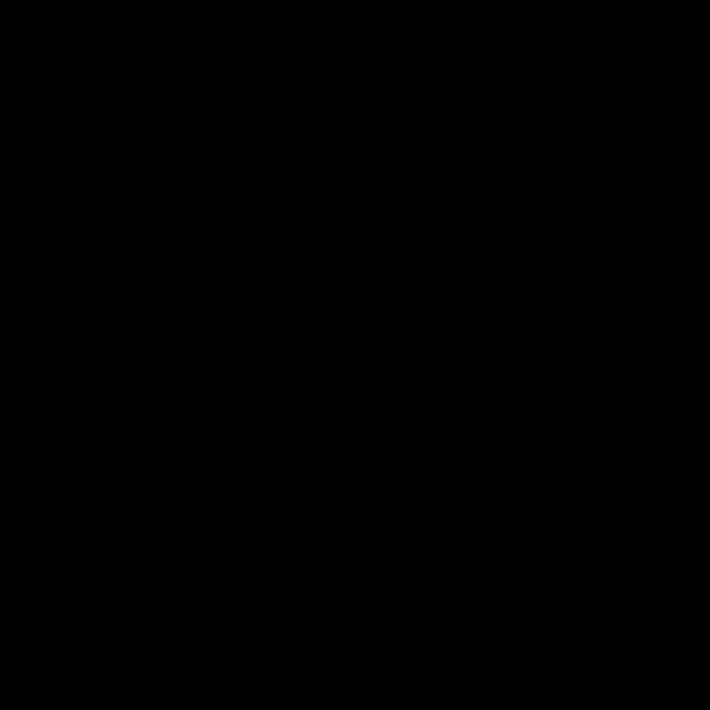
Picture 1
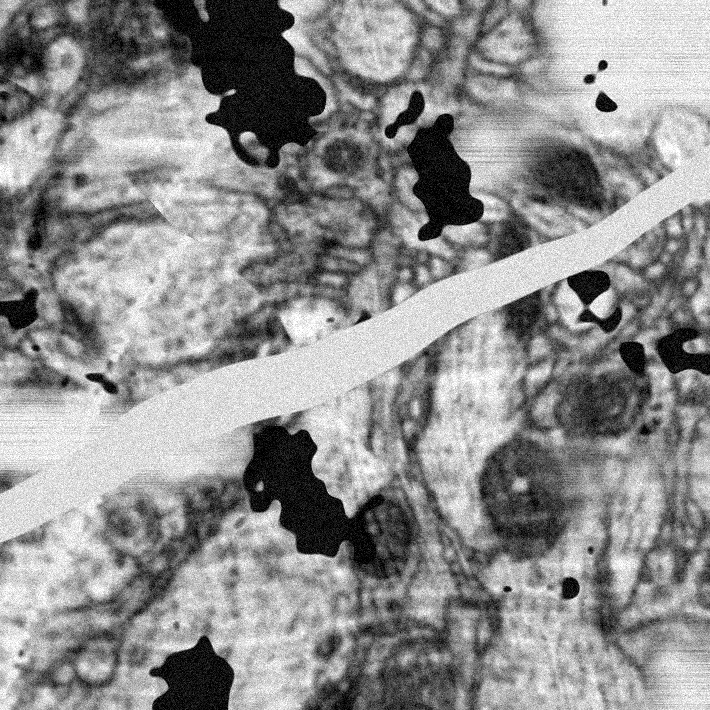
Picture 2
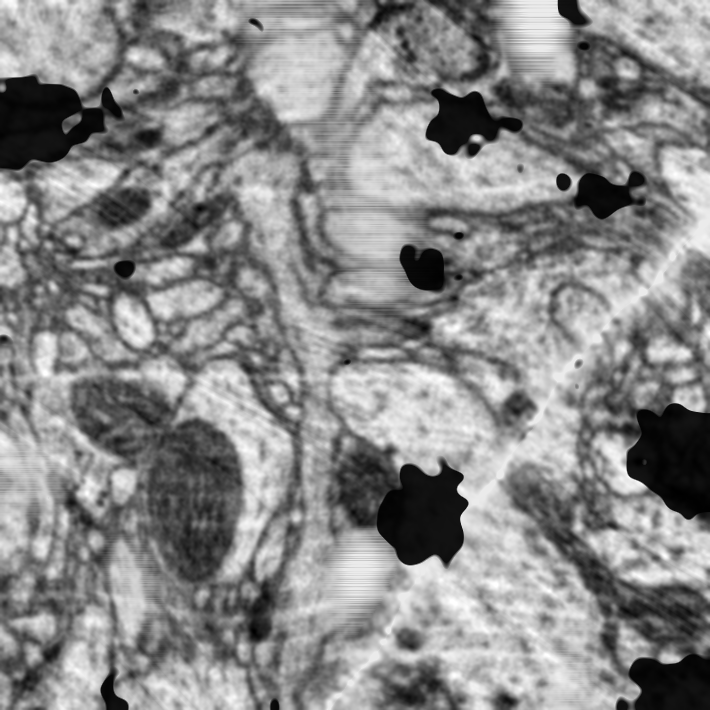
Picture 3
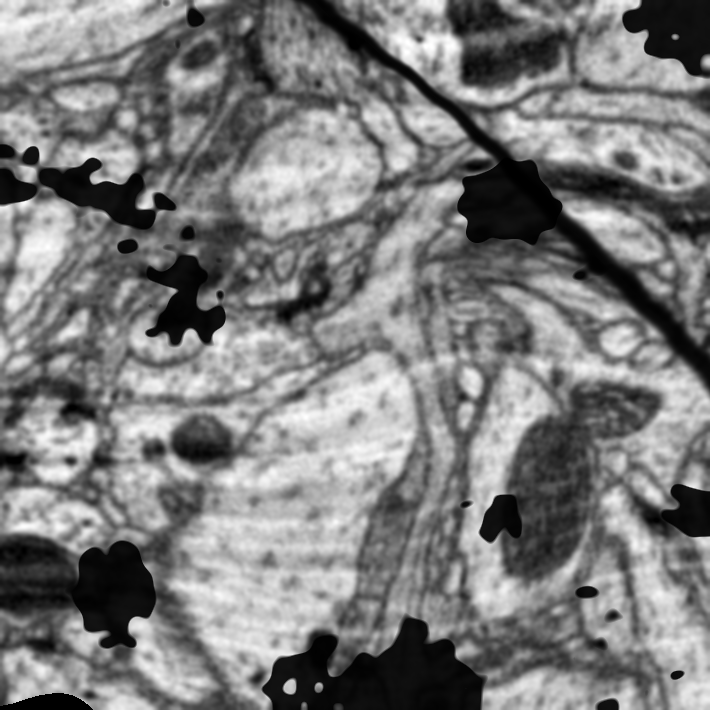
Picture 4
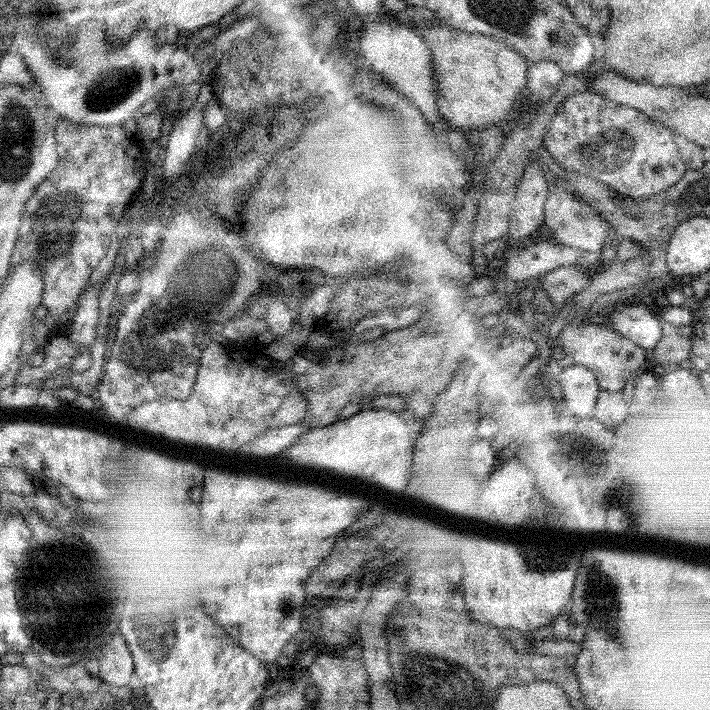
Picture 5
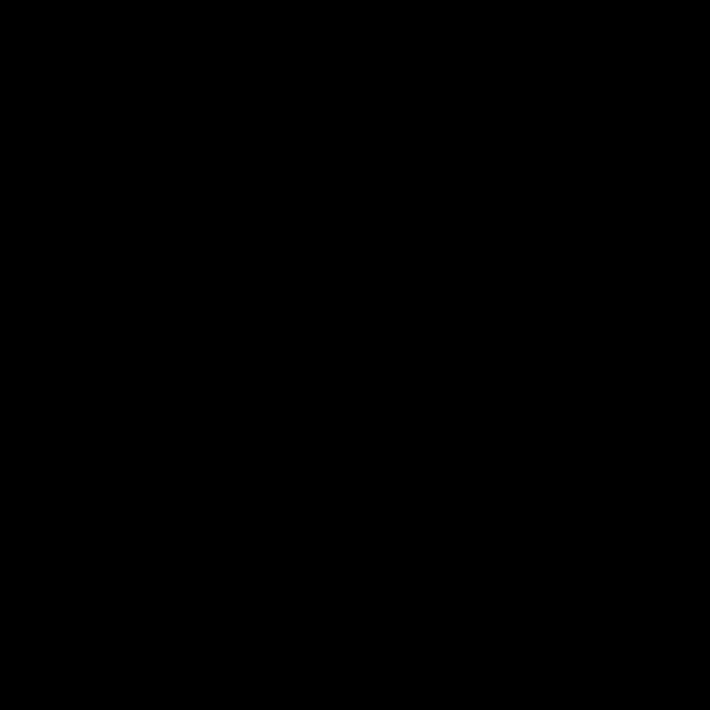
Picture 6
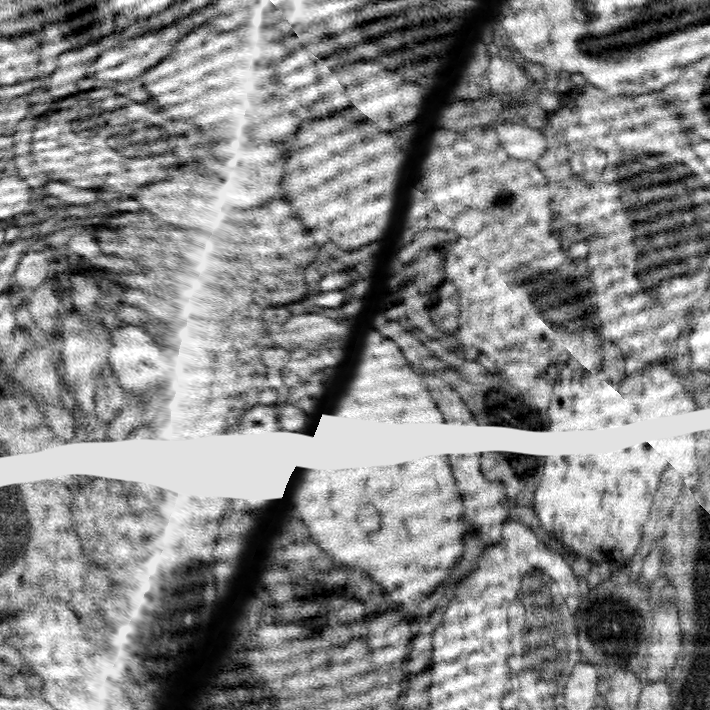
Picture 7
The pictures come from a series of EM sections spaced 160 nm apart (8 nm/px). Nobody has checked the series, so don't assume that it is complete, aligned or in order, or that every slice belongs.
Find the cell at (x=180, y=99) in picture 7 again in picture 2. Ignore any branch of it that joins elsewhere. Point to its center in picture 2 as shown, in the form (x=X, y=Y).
(x=376, y=37)

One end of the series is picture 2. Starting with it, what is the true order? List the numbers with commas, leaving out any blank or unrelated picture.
2, 3, 4, 5, 7

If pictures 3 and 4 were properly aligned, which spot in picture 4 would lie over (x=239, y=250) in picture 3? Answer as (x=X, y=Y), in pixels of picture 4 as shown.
(x=433, y=226)

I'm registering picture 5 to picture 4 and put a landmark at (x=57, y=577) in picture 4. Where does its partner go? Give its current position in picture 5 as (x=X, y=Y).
(x=95, y=594)

